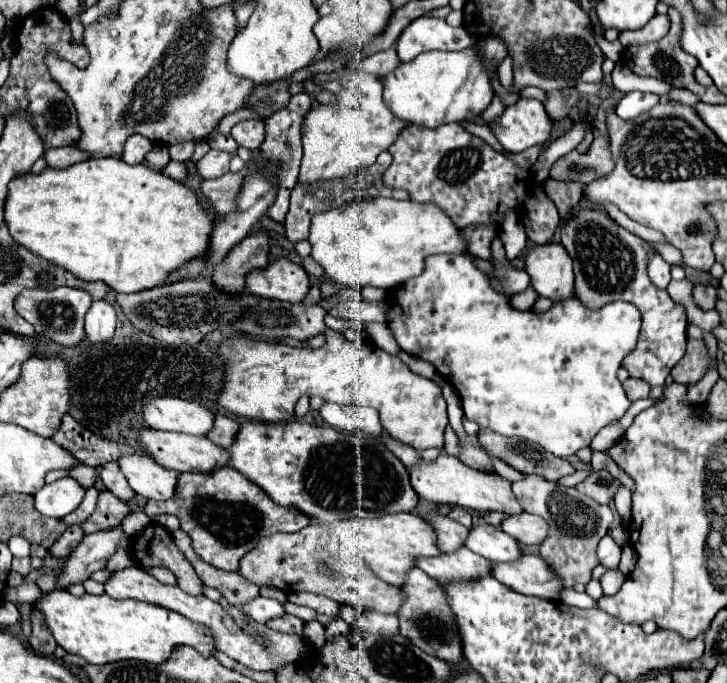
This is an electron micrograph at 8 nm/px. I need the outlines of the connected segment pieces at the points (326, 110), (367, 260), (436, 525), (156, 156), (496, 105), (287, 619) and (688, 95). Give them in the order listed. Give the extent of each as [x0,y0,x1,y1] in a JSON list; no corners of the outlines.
[[299,70,407,184],[309,198,465,290],[413,506,467,552],[147,146,169,168],[481,94,505,124],[267,614,305,638],[667,88,699,106]]

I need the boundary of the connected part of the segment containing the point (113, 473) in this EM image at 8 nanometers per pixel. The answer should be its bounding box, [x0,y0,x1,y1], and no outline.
[99,462,133,500]

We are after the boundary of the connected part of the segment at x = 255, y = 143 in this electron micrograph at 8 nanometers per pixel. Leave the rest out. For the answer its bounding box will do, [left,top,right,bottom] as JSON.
[231,120,265,150]

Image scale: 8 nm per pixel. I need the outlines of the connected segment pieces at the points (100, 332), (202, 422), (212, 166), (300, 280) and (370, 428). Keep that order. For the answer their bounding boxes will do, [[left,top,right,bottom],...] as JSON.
[[85,300,115,346],[143,396,213,436],[197,150,231,180],[247,256,309,302],[319,402,381,434]]

